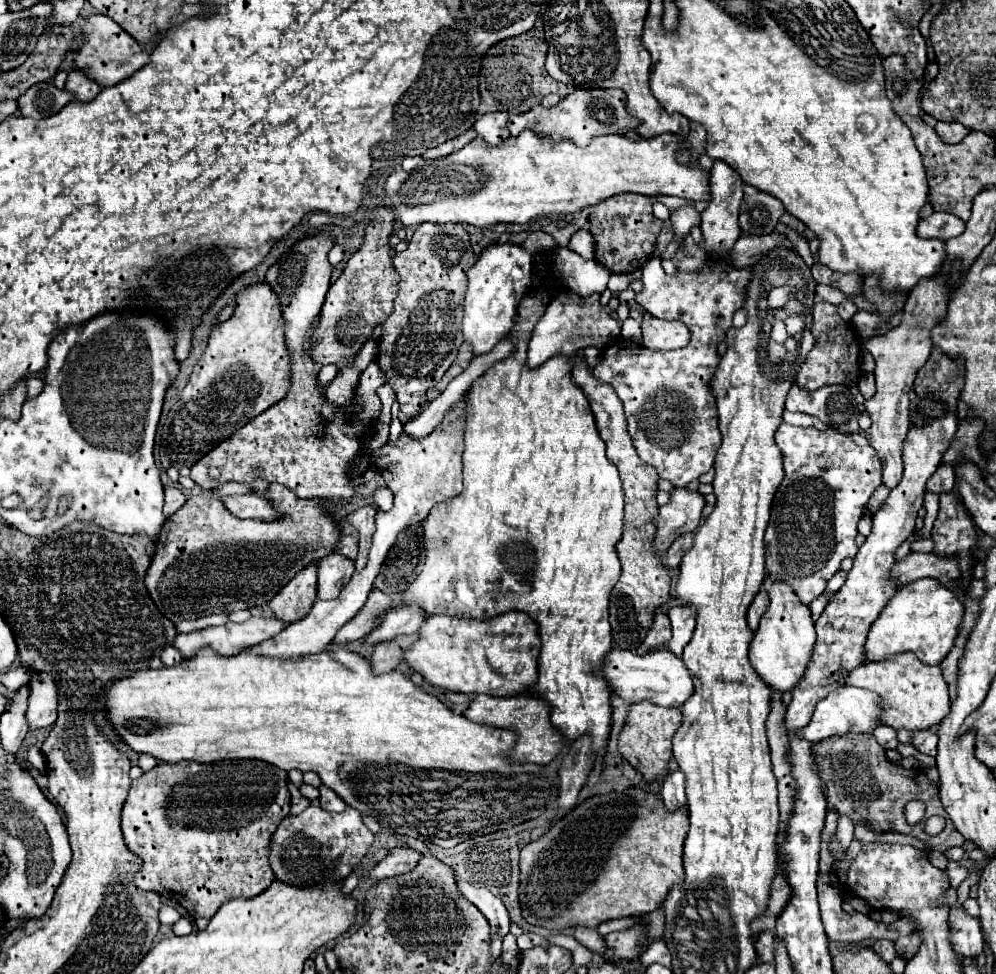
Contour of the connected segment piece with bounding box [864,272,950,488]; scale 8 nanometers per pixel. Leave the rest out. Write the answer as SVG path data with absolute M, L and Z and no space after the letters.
M940 272L936 278L918 282L918 286L912 288L912 292L906 300L906 306L902 310L902 320L896 328L890 328L882 336L864 340L864 348L876 360L874 376L876 376L876 388L878 388L878 392L870 400L864 402L864 406L872 418L872 426L866 430L866 438L868 438L870 446L878 452L878 458L882 460L882 468L884 468L882 482L886 488L898 486L898 482L902 478L902 466L904 466L902 442L906 440L906 434L910 430L908 390L914 386L918 370L924 366L924 362L928 360L928 356L932 352L932 342L930 342L932 326L946 316L950 290L946 286L946 278L942 278L942 276L946 276L946 274Z

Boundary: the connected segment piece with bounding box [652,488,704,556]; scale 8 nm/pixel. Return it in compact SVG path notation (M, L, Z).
M676 488L670 494L670 502L666 506L660 506L658 516L654 518L656 524L656 538L652 542L654 554L664 556L670 544L700 526L702 520L702 508L704 508L704 496L700 492L688 492L684 488Z

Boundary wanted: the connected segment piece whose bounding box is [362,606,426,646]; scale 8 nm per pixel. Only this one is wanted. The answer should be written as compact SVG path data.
M398 606L386 612L382 622L362 638L362 646L376 646L400 634L414 634L424 620L426 616L420 610L414 610L414 606Z

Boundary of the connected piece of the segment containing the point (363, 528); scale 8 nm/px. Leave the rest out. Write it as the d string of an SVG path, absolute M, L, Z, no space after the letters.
M362 506L356 512L348 514L348 522L356 528L356 532L360 534L360 550L358 550L358 558L354 560L356 570L362 570L366 564L366 554L370 548L370 540L374 534L374 516L376 516L378 508L376 506Z

